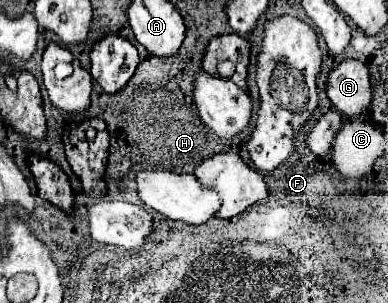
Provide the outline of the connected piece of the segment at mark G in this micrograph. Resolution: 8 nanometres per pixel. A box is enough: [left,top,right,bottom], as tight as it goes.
[326,59,372,117]

